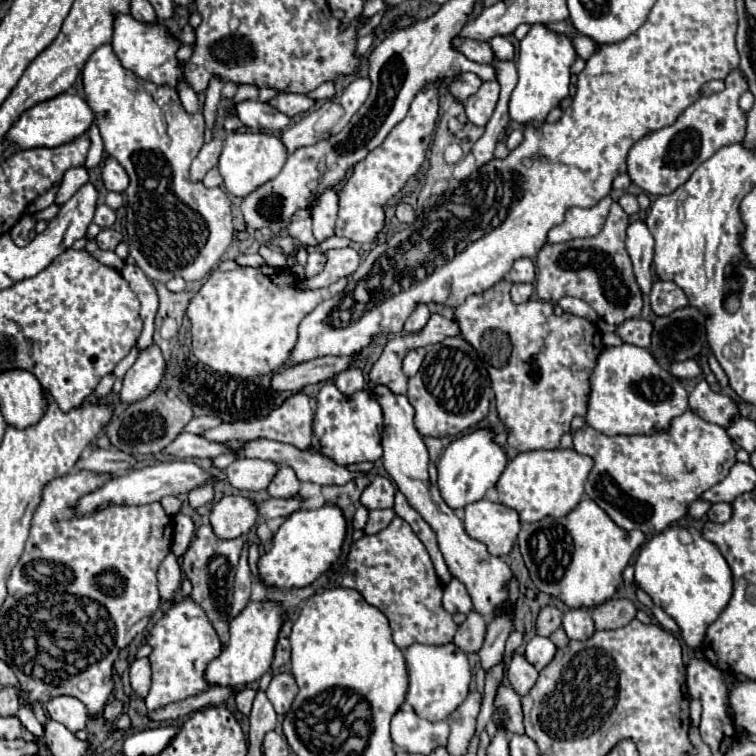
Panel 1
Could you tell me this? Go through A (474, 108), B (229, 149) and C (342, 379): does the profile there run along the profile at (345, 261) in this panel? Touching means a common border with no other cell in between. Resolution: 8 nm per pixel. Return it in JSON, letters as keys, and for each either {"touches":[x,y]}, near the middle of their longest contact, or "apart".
{"A":"apart","B":"apart","C":"apart"}

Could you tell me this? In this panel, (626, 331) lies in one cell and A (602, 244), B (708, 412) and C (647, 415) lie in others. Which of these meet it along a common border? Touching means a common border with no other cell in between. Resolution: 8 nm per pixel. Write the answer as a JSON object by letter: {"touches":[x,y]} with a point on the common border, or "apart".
{"A":{"touches":[628,319]},"B":"apart","C":{"touches":[636,345]}}

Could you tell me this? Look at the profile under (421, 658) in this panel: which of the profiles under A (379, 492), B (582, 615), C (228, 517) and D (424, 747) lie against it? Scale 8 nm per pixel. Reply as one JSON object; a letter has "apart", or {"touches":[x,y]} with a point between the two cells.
{"A":"apart","B":"apart","C":"apart","D":{"touches":[421,716]}}

